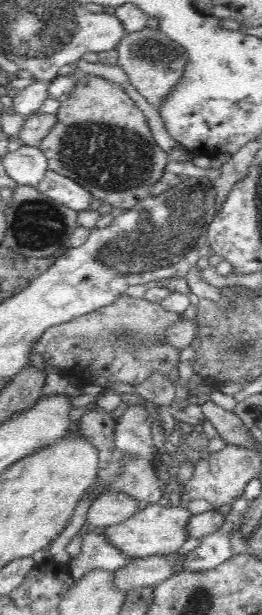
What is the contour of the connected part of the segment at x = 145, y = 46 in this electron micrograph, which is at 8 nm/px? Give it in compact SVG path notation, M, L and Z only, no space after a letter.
M147 26L142 31L125 34L116 49L119 54L119 65L130 78L131 84L158 110L166 94L170 94L172 88L184 76L187 58L184 57L183 48L169 39L160 28L154 30Z

